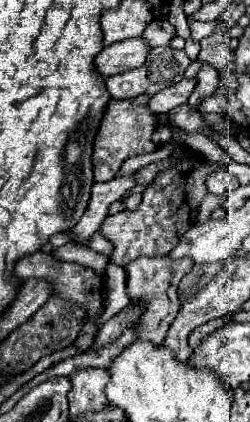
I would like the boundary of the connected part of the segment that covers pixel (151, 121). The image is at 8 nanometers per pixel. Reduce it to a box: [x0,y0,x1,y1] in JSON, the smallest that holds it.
[93,95,157,181]

